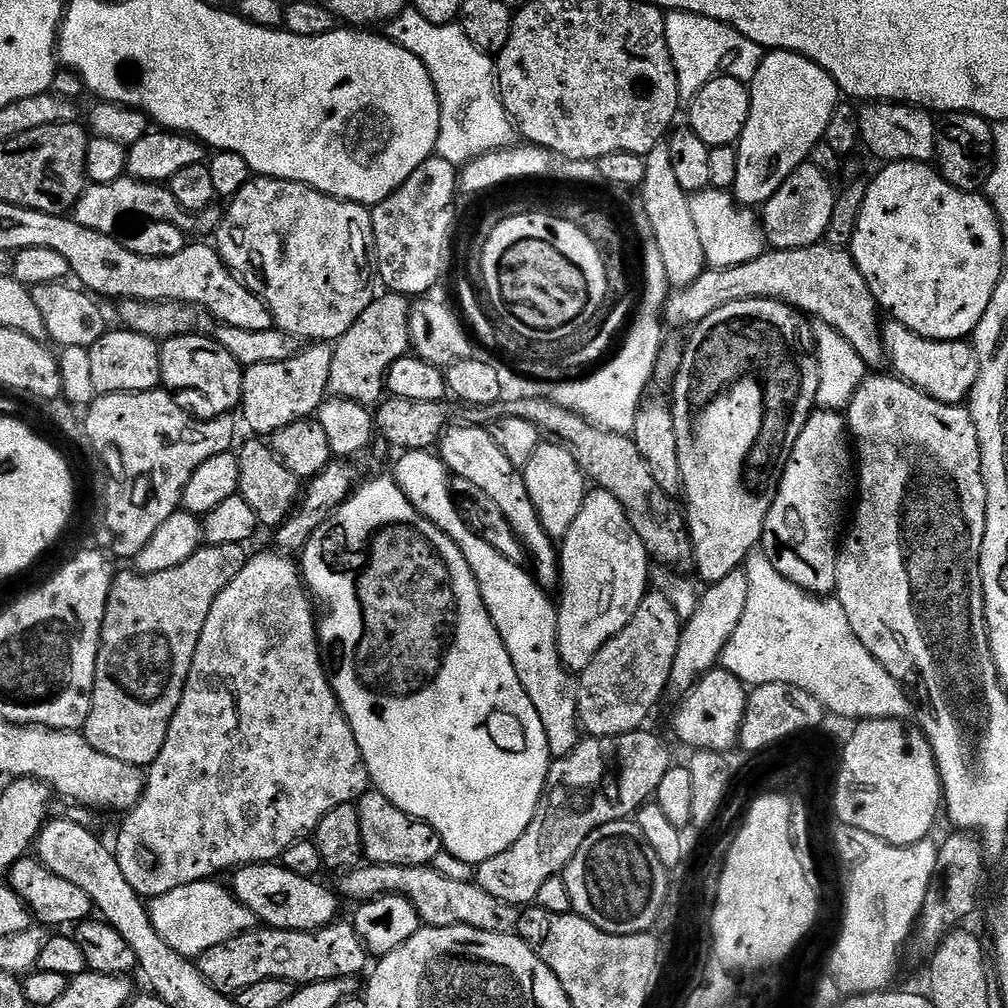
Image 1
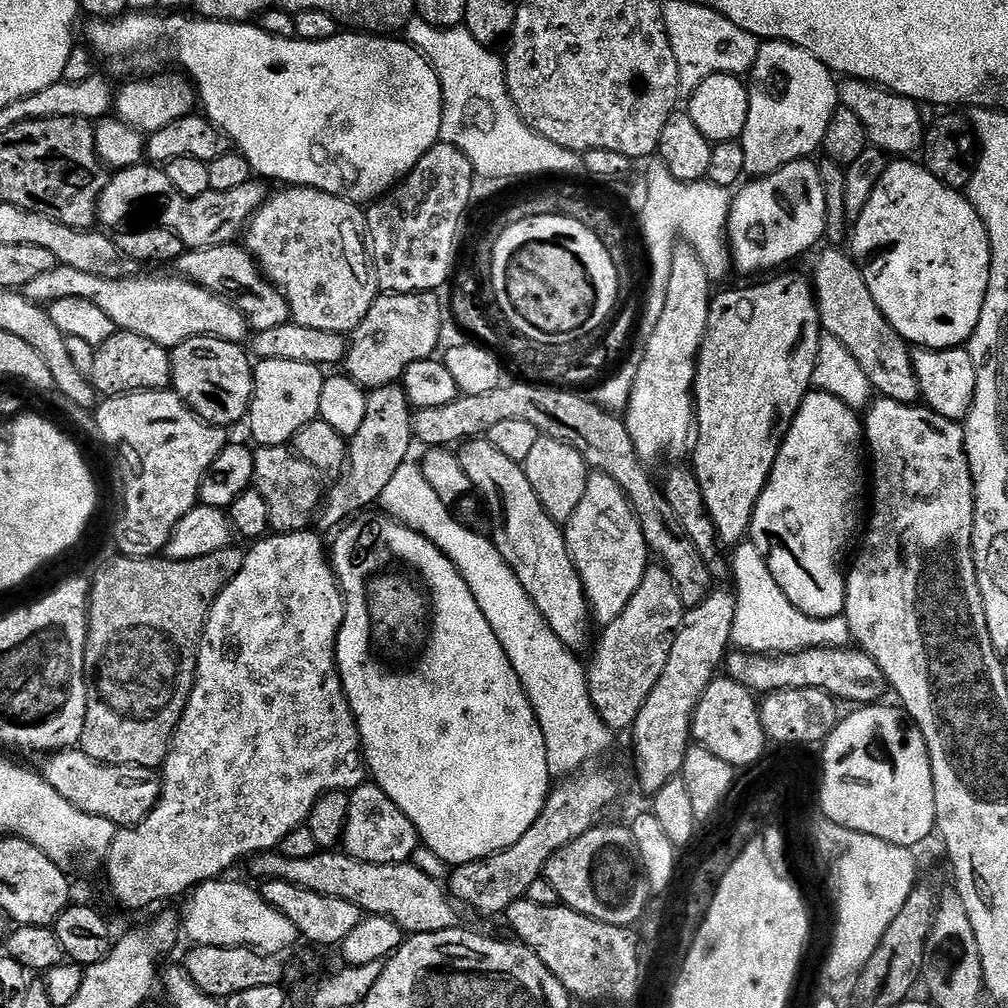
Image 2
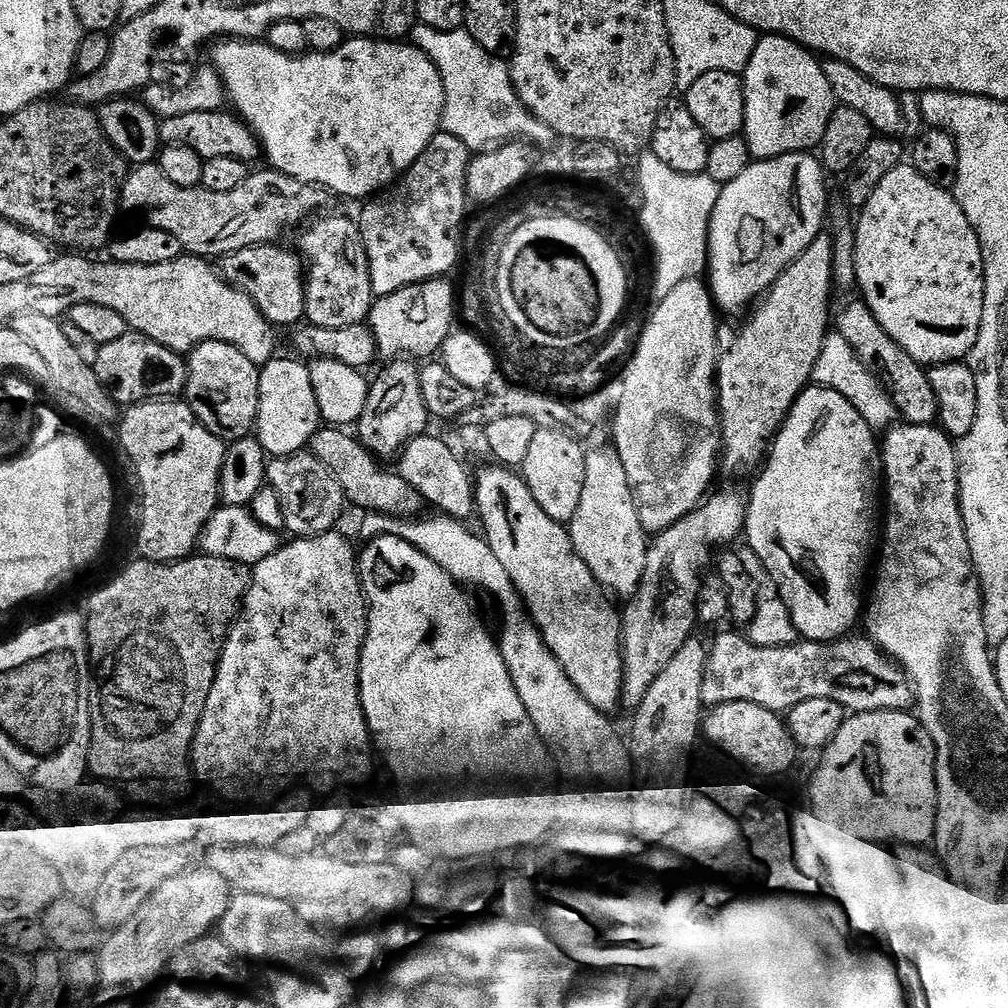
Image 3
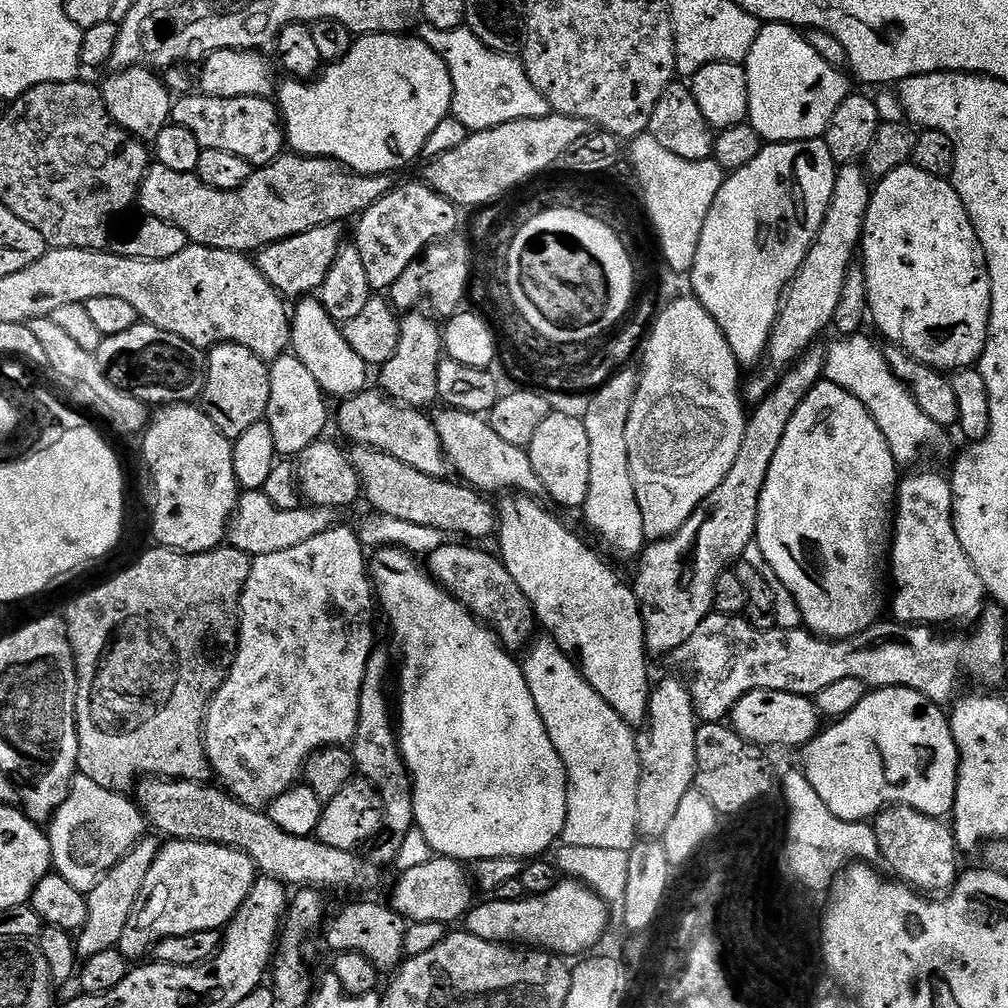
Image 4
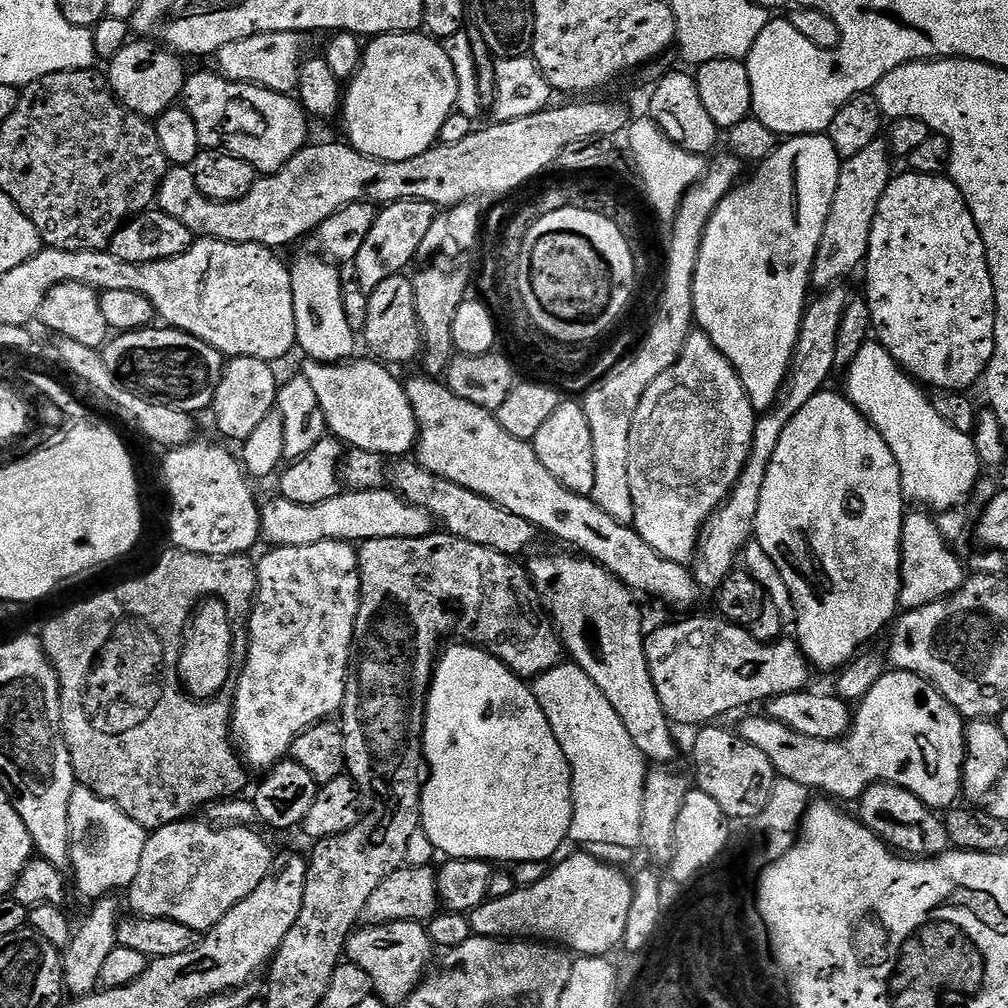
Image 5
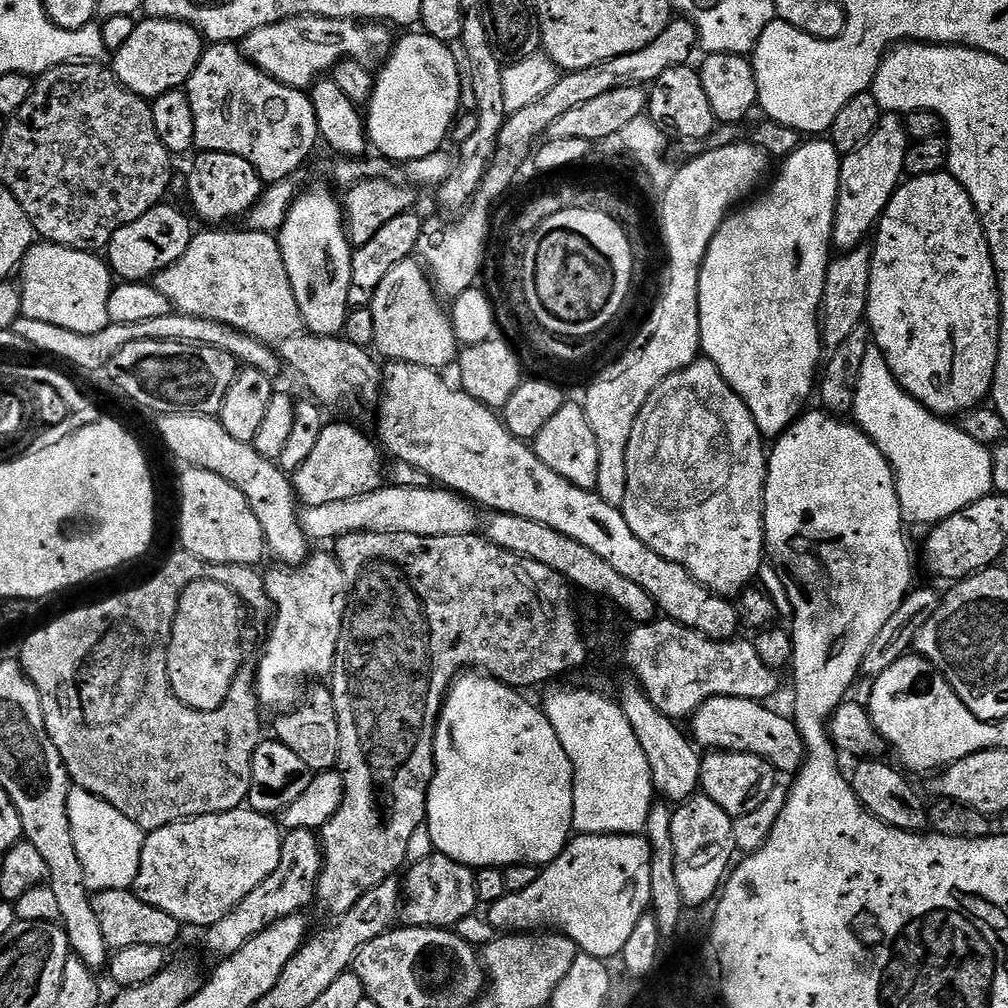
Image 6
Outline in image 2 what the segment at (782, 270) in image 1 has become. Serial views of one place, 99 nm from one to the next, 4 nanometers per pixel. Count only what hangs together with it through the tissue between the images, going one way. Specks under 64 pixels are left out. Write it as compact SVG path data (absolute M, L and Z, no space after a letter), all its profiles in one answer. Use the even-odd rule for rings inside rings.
M828 246L825 249L825 252L815 253L816 261L810 271L823 331L838 338L838 342L842 342L846 350L854 354L858 366L862 366L862 374L866 374L873 389L883 399L894 400L899 404L917 403L921 395L912 365L913 349L878 310L878 302L874 302L874 294L870 294L866 286L861 265L839 247Z

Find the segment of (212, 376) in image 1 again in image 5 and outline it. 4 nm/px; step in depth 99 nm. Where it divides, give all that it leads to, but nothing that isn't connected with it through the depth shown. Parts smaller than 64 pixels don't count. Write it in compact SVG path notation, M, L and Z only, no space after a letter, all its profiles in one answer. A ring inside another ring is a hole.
M245 356L231 357L225 363L210 409L211 415L216 415L216 428L225 436L225 441L242 442L250 438L250 433L261 424L262 418L274 411L278 379L276 380L276 372L272 368L275 367L269 361Z

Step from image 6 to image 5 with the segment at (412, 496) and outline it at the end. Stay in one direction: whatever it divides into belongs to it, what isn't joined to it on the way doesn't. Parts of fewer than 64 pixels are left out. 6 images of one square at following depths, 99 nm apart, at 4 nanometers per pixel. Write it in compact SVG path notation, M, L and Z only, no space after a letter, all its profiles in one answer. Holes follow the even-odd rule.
M387 487L375 488L374 490L366 490L365 492L354 492L351 490L341 491L339 496L334 498L326 498L326 502L318 502L314 506L302 506L295 504L283 498L275 498L267 505L266 503L260 509L260 534L265 541L269 540L269 545L285 548L286 546L314 546L314 542L322 542L323 540L346 540L349 542L363 542L366 540L373 540L374 538L418 538L419 536L426 536L433 531L434 521L429 512L422 510L418 506L414 506L410 502L406 502L396 493L395 490L389 490Z

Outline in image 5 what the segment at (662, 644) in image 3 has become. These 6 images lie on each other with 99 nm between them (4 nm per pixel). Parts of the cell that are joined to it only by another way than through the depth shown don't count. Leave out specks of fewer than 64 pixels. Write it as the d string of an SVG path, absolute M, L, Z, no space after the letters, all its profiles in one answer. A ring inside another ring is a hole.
M837 286L827 289L821 296L824 297L821 300L813 299L804 310L796 352L788 367L788 379L784 381L780 397L767 412L756 417L754 442L738 482L732 487L728 499L708 517L700 530L694 575L701 589L719 589L720 583L734 571L735 564L732 563L736 555L747 546L748 540L750 544L756 531L758 502L762 498L762 486L766 483L766 470L770 470L770 458L774 458L774 450L778 450L782 430L790 426L790 418L794 418L794 414L798 414L798 410L802 410L810 398L825 391L827 384L824 383L837 371L835 354L838 350L838 326L842 326L842 314L846 314L850 293L844 286Z

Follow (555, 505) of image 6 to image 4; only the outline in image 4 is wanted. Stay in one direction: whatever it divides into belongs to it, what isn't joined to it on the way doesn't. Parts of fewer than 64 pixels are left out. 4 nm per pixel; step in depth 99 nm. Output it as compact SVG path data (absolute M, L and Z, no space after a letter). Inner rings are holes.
M447 406L439 409L441 412L434 416L438 438L441 439L441 450L448 460L451 471L457 472L459 479L463 483L479 490L484 494L492 492L507 493L511 490L516 494L536 494L541 491L538 474L534 474L534 466L530 466L530 458L525 449L518 446L510 446L510 442L505 442L495 430L489 426L487 419L483 415L474 412L463 412L457 408Z

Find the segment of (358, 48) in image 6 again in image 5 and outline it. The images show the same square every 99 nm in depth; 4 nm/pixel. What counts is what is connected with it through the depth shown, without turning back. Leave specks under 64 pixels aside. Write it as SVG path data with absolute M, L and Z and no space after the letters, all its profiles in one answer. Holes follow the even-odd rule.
M275 32L274 34L254 34L230 46L222 46L214 57L215 67L220 75L239 84L257 84L259 88L275 92L295 93L300 62L305 59L303 32Z

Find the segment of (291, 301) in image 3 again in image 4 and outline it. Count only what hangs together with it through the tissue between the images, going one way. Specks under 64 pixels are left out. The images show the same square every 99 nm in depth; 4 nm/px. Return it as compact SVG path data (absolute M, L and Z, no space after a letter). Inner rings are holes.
M343 223L323 224L314 230L294 234L277 244L268 244L255 253L254 259L258 270L281 296L311 297L323 288L326 274L330 274L330 266L334 266L336 256L345 243L344 228Z

